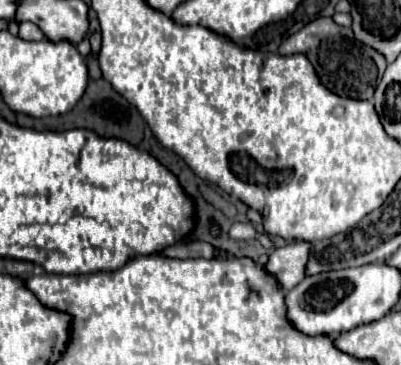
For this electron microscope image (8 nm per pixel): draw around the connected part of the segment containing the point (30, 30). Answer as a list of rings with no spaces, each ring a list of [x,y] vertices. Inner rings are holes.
[[[31,21],[19,23],[19,37],[27,39],[27,41],[41,41],[41,39],[45,39],[41,29],[35,23],[31,23]]]

